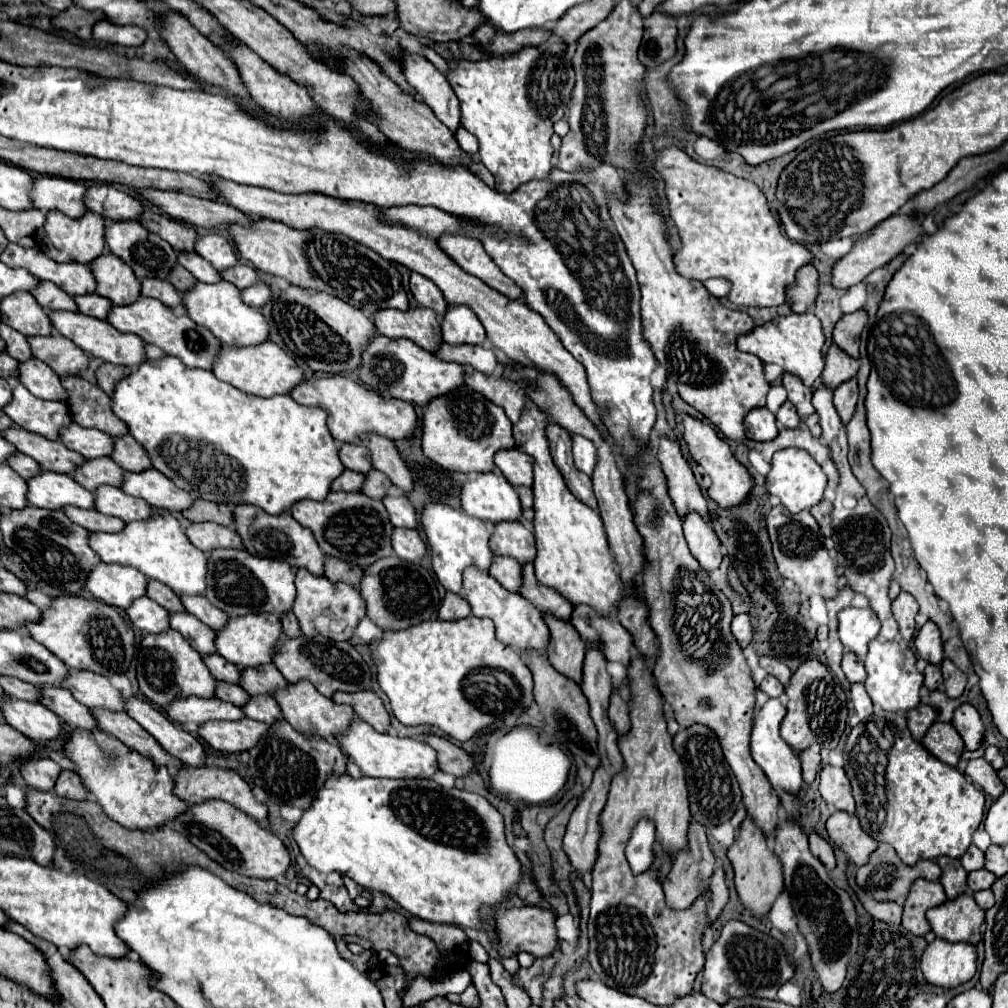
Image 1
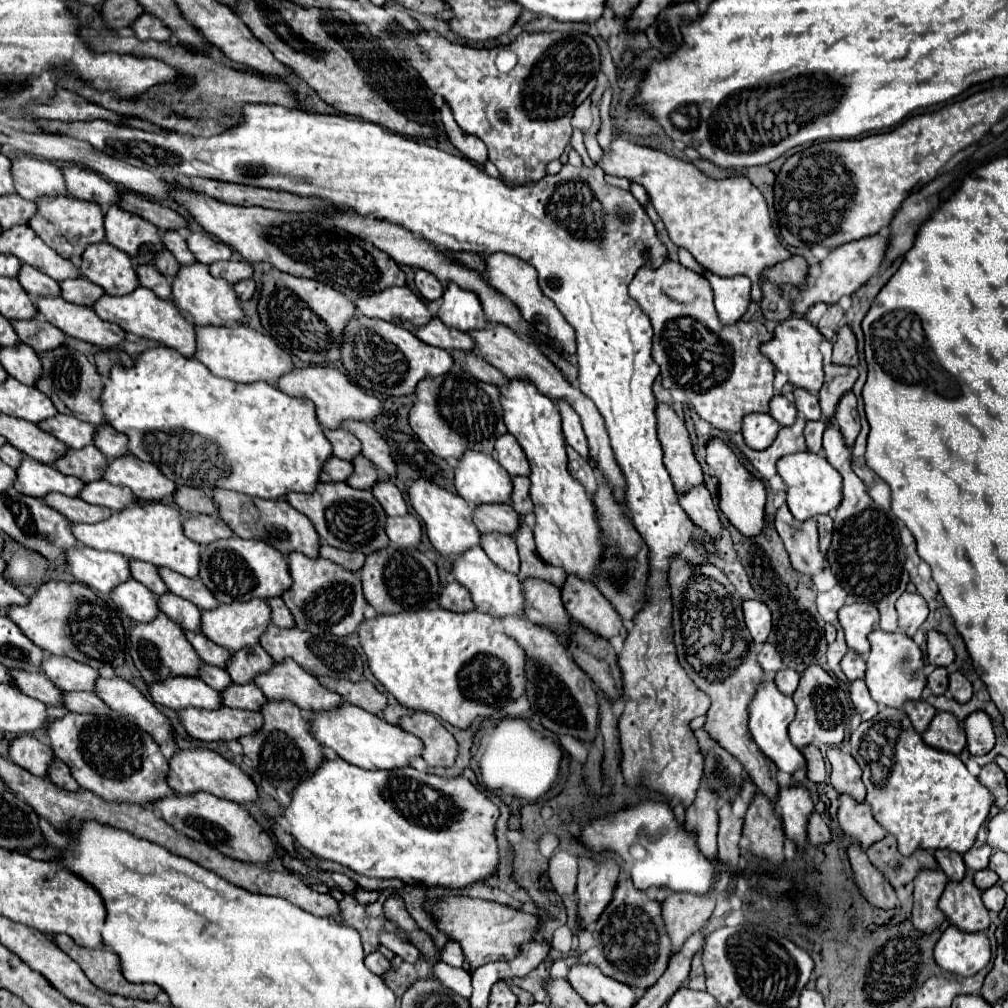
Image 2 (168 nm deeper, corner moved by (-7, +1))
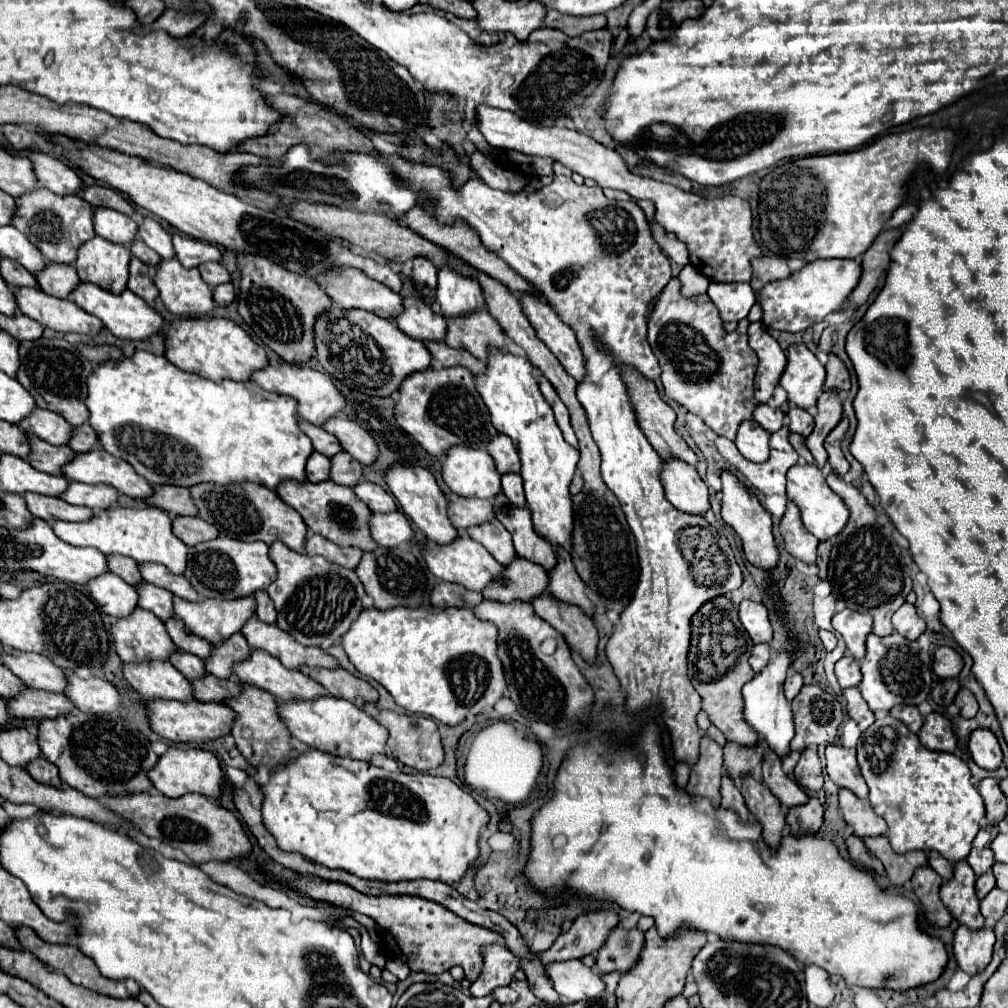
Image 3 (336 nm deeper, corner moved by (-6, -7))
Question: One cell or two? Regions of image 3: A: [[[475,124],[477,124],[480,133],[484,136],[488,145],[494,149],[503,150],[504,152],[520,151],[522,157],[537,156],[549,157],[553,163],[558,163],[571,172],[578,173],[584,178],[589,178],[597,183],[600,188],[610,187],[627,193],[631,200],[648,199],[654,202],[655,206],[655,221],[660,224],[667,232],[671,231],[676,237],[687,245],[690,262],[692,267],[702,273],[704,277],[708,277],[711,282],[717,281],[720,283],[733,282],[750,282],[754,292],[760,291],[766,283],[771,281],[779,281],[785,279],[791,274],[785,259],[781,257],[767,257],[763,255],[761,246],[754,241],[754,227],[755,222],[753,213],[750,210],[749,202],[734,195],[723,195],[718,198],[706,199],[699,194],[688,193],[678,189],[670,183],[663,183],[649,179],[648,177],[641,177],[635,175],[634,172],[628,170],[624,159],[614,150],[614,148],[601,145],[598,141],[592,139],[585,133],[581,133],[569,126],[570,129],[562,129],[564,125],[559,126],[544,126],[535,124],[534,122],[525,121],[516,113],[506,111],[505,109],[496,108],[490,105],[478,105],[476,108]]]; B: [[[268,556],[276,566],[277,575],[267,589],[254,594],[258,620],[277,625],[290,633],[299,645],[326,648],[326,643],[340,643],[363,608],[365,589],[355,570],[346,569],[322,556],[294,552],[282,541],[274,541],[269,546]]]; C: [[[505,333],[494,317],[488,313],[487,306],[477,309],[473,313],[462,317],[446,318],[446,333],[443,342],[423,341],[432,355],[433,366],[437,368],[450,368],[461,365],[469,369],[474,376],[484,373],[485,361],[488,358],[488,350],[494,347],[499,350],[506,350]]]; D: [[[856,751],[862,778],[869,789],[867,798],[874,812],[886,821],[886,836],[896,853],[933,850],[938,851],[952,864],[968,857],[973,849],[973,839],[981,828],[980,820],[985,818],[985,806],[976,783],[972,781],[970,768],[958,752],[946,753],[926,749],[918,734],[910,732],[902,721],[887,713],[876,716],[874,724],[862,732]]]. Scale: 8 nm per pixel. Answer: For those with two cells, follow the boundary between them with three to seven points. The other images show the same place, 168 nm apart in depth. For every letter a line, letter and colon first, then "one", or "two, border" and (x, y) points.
A: two, border (763, 256), (756, 256), (750, 262), (752, 274), (749, 281)
B: two, border (265, 589), (274, 605), (276, 612), (275, 624)
C: two, border (442, 342), (454, 348), (468, 350), (484, 362)
D: one

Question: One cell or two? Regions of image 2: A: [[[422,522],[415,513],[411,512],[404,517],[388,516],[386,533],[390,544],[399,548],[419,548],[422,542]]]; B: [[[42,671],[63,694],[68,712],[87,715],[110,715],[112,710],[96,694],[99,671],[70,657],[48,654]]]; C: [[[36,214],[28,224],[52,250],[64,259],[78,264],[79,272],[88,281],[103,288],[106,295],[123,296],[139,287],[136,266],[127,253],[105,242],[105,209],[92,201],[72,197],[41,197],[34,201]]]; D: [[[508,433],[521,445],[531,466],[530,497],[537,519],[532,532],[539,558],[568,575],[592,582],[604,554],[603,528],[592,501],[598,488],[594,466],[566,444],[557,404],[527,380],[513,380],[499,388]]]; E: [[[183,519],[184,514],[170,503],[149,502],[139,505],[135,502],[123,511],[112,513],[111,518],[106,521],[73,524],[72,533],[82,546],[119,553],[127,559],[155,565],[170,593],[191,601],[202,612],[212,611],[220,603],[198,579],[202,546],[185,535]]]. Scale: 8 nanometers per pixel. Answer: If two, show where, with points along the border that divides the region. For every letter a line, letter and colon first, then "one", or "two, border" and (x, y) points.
A: one
B: two, border (64, 693), (84, 690), (95, 694)
C: two, border (104, 242), (90, 244), (82, 253), (78, 264)
D: two, border (566, 444), (564, 449), (567, 457), (567, 470), (591, 498)
E: two, border (158, 568), (171, 568), (184, 576), (197, 578)

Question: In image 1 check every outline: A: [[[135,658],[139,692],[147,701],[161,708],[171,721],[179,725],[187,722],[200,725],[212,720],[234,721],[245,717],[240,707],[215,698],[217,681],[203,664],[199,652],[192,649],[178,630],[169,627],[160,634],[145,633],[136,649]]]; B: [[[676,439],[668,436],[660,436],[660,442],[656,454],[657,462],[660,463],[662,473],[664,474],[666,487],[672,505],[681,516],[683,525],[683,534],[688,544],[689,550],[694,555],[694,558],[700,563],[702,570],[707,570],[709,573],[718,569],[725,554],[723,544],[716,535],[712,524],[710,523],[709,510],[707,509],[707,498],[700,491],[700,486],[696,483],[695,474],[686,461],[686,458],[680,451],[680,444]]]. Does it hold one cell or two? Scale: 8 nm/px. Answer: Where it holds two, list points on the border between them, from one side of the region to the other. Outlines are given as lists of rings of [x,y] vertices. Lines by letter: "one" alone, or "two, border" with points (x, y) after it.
A: two, border (214, 697), (202, 697), (200, 695), (177, 697), (170, 701), (163, 709)
B: two, border (681, 517), (689, 509), (694, 509), (709, 522)

